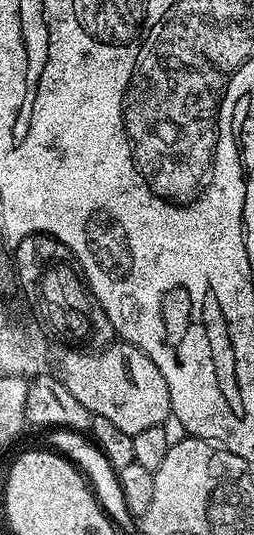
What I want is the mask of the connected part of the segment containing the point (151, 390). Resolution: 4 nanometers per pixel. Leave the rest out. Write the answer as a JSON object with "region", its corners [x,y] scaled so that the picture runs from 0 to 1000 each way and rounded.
{"region":[[[441,639],[425,650],[398,658],[362,658],[354,654],[315,654],[276,647],[236,649],[236,658],[217,658],[201,665],[197,701],[217,703],[350,766],[362,778],[429,781],[429,789],[492,804],[492,811],[531,815],[555,804],[583,804],[587,798],[654,794],[673,778],[673,753],[665,751],[665,721],[650,721],[650,707],[634,707],[634,692],[602,684],[602,677],[575,665],[551,650],[524,649],[496,639]]]}

